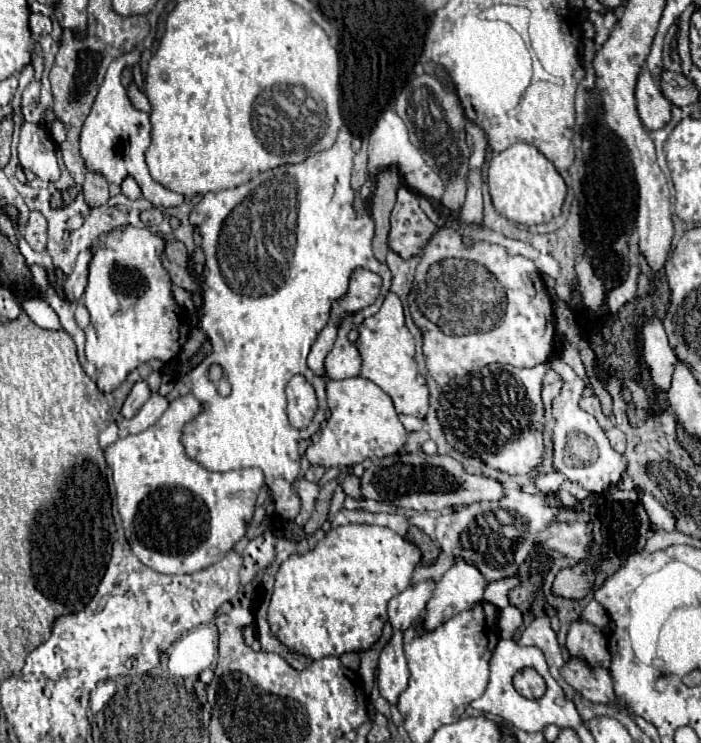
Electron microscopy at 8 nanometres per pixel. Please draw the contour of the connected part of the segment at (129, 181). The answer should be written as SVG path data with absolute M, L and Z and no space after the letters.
M127 176L125 180L123 180L123 184L121 184L121 190L123 190L123 194L125 196L129 196L129 198L141 198L141 188L139 188L139 184L131 178L131 176Z

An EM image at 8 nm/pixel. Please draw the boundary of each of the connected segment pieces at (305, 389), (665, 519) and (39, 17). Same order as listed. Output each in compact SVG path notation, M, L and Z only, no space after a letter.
M293 376L285 392L289 422L295 428L307 428L317 410L317 398L313 386L303 376Z
M645 494L641 498L641 502L643 502L643 506L645 506L647 514L651 516L651 522L653 522L653 526L657 530L665 530L665 532L677 530L677 518L675 518L675 514L671 510L663 508L657 498L653 498L651 494Z
M33 12L31 18L29 18L29 28L31 28L33 34L39 34L39 36L49 34L51 32L51 20L49 20L49 16Z

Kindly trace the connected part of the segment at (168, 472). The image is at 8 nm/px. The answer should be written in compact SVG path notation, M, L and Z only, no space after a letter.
M191 394L181 396L169 404L155 426L149 426L141 434L119 438L115 444L105 448L105 460L113 470L117 510L123 520L127 542L131 544L133 554L145 566L163 574L191 574L203 570L221 560L229 550L233 550L233 546L247 532L259 490L263 486L263 472L259 468L211 472L187 456L181 442L183 426L191 422L191 418L197 418L201 412L203 404L197 398L193 398Z

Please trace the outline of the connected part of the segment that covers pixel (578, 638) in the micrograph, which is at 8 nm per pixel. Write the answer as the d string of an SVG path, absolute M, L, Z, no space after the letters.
M587 622L571 624L567 634L567 650L571 658L583 658L591 666L611 666L611 654L603 632Z

